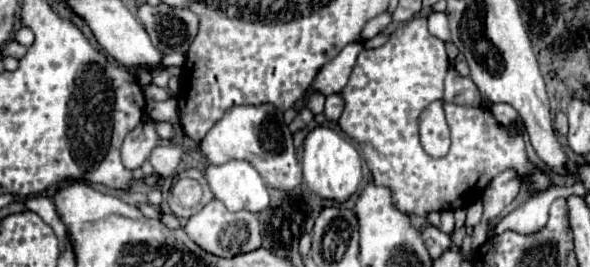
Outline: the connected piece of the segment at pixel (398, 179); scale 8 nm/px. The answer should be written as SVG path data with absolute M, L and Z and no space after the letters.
M425 17L407 21L403 27L395 29L389 35L387 43L381 45L379 49L369 49L369 51L363 49L359 53L349 83L339 91L339 95L345 101L345 109L341 119L338 120L338 126L343 133L347 133L359 144L360 153L365 157L373 173L373 183L391 189L395 209L409 215L415 213L421 217L427 217L429 211L443 211L443 209L453 209L453 205L463 205L463 199L467 199L469 193L477 193L485 189L487 177L499 175L507 169L513 169L521 177L521 181L529 181L531 191L547 191L553 185L553 179L547 171L535 167L529 161L523 135L519 133L519 125L515 121L509 125L501 125L493 117L493 113L483 107L463 107L463 105L445 103L447 125L451 131L451 149L445 157L431 157L423 151L419 143L419 115L431 101L441 99L443 80L449 67L450 61L445 45L443 41L439 41L427 31Z

